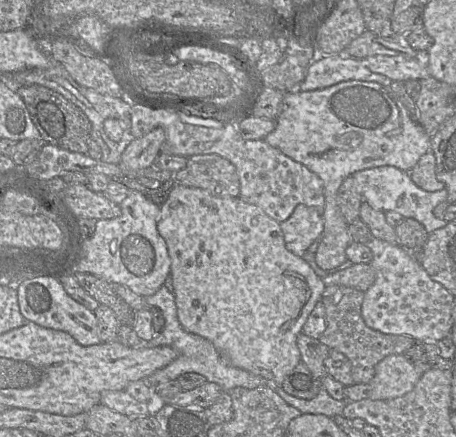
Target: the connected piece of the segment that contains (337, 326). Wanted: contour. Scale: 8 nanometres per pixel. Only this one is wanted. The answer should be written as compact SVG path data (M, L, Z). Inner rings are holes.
M340 285L326 286L321 299L326 311L326 328L318 340L348 358L355 384L370 383L381 360L393 354L403 355L416 342L408 335L384 334L368 327L361 314L363 299L364 292Z

